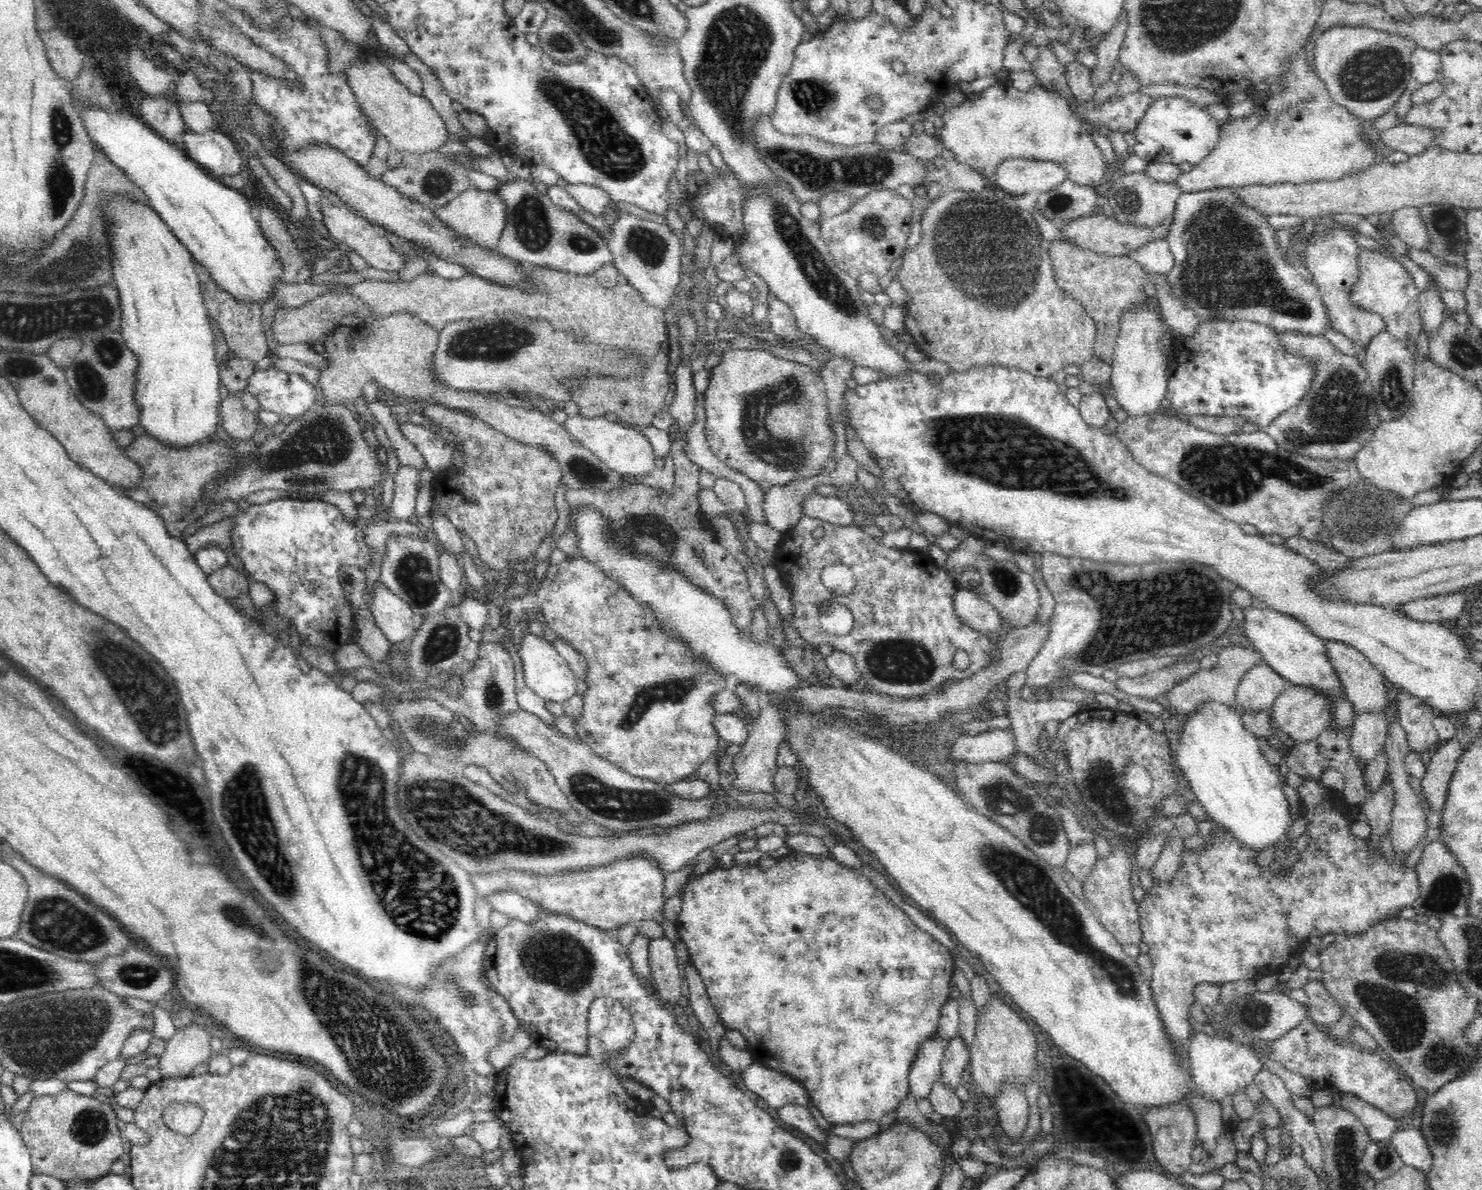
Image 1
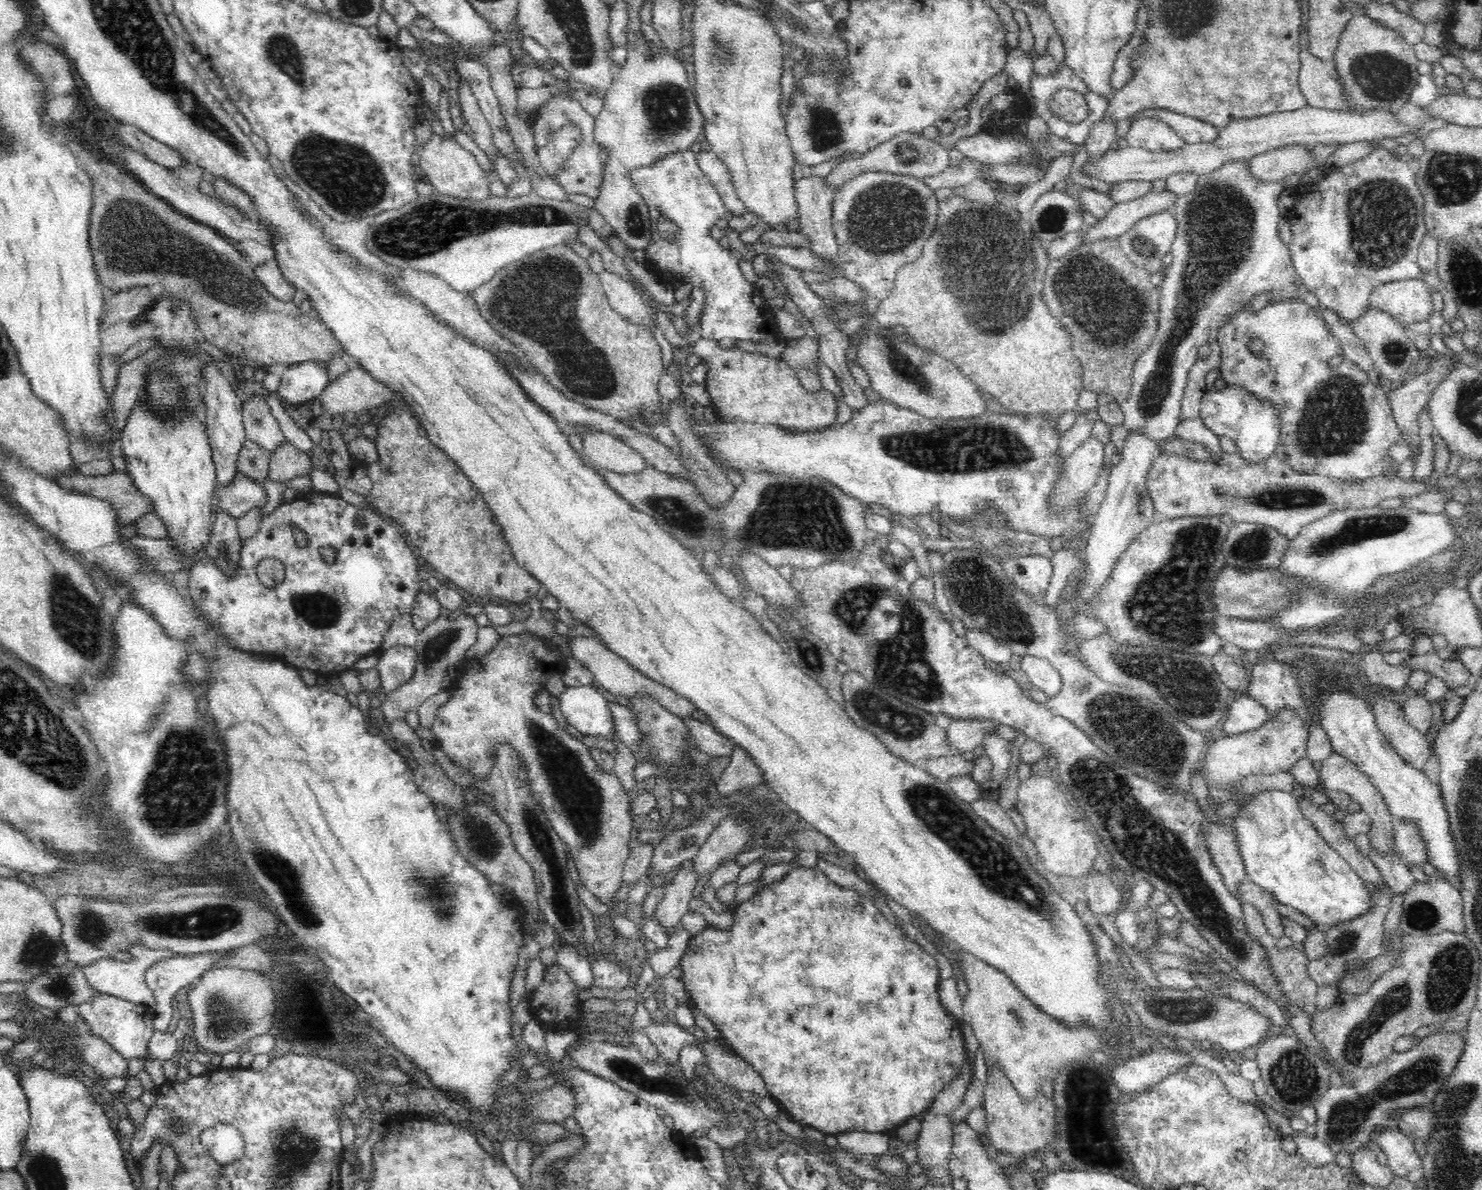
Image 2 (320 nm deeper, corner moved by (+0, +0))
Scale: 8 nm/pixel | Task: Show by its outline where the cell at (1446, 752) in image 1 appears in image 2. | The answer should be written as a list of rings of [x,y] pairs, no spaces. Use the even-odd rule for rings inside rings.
[[[1394,819],[1393,822],[1392,828],[1394,829],[1399,859],[1408,868],[1412,868],[1414,864],[1418,868],[1422,868],[1428,858],[1426,843],[1423,841],[1417,826],[1414,825],[1414,821]]]

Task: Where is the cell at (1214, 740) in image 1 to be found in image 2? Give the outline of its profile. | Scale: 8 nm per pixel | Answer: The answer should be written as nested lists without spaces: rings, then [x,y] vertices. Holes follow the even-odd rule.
[[[1273,788],[1272,790],[1259,790],[1255,794],[1252,794],[1250,798],[1242,796],[1236,804],[1241,805],[1241,809],[1239,814],[1233,818],[1235,822],[1231,826],[1230,830],[1234,832],[1236,845],[1238,845],[1238,850],[1240,851],[1240,855],[1242,855],[1242,859],[1244,859],[1244,866],[1248,880],[1257,884],[1260,888],[1271,892],[1273,896],[1276,896],[1280,904],[1286,904],[1286,906],[1296,908],[1298,912],[1306,914],[1310,920],[1313,920],[1316,923],[1315,926],[1317,926],[1318,929],[1324,931],[1330,928],[1330,926],[1338,926],[1338,924],[1342,924],[1342,922],[1346,922],[1346,920],[1347,922],[1350,922],[1350,920],[1354,920],[1354,918],[1358,918],[1358,916],[1362,916],[1362,914],[1370,912],[1370,908],[1372,908],[1372,899],[1370,899],[1370,893],[1368,893],[1367,883],[1364,883],[1360,878],[1360,875],[1356,871],[1352,870],[1348,861],[1342,858],[1342,855],[1338,854],[1328,844],[1328,842],[1326,842],[1326,839],[1324,839],[1321,833],[1316,830],[1313,823],[1309,822],[1308,818],[1305,818],[1305,815],[1302,813],[1297,801],[1297,793],[1290,793],[1284,790],[1274,790]]]

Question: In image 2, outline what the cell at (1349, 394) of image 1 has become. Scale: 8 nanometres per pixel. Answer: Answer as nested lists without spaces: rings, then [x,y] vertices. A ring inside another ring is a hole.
[[[1282,299],[1281,301],[1270,301],[1267,306],[1262,307],[1260,310],[1254,311],[1251,305],[1246,305],[1238,309],[1220,328],[1217,335],[1217,342],[1221,348],[1220,367],[1222,378],[1225,380],[1227,386],[1241,386],[1246,392],[1252,396],[1260,395],[1263,400],[1271,402],[1279,412],[1281,420],[1281,431],[1279,436],[1278,446],[1275,450],[1275,455],[1282,462],[1287,462],[1294,470],[1304,474],[1320,474],[1332,478],[1340,478],[1347,481],[1362,481],[1366,478],[1374,478],[1383,474],[1389,467],[1395,464],[1388,453],[1388,448],[1392,444],[1396,444],[1401,433],[1397,427],[1391,406],[1387,400],[1387,395],[1377,386],[1375,386],[1369,379],[1366,372],[1354,362],[1345,357],[1345,351],[1342,350],[1340,342],[1330,333],[1322,313],[1318,309],[1298,301],[1296,299]],[[1253,338],[1258,338],[1264,343],[1265,349],[1263,353],[1256,357],[1249,349],[1248,342]]]

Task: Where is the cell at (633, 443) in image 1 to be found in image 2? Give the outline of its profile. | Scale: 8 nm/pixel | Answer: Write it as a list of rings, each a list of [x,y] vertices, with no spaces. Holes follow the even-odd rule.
[[[582,431],[583,451],[599,470],[618,474],[640,473],[646,468],[644,457],[622,439],[602,431]]]

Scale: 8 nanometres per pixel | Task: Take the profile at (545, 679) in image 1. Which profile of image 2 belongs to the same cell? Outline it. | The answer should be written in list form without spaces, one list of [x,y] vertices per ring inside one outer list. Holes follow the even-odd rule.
[[[588,680],[565,687],[559,707],[567,722],[584,736],[599,736],[610,741],[616,738],[608,697],[600,689],[594,689]]]

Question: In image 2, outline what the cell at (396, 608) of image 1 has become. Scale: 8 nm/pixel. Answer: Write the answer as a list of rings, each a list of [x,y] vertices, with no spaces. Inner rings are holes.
[[[392,646],[383,652],[377,664],[384,693],[392,693],[408,684],[416,671],[416,651],[411,646]]]

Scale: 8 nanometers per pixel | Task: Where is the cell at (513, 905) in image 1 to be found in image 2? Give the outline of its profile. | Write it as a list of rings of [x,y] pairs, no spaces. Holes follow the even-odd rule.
[[[555,944],[558,964],[569,975],[570,978],[581,988],[594,988],[594,971],[592,963],[577,948],[569,944]]]

